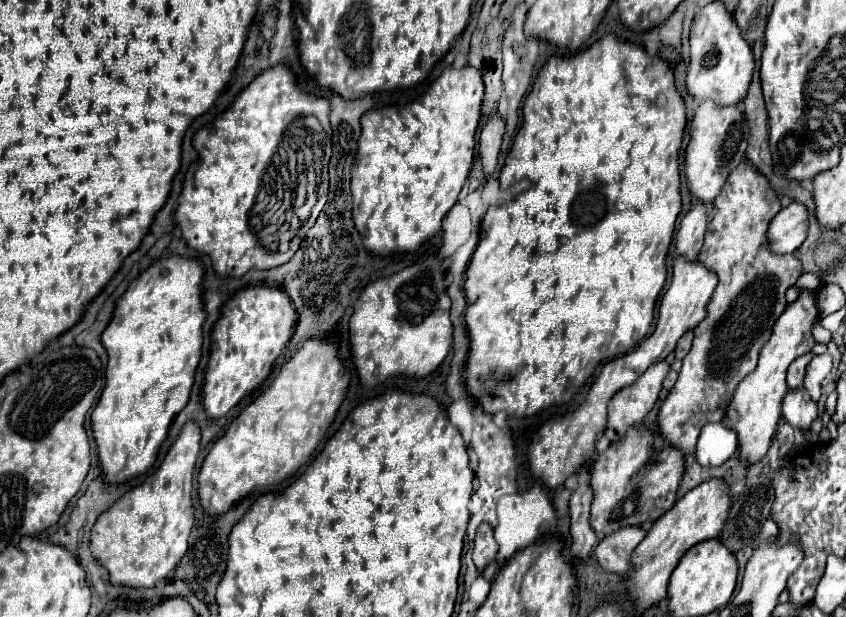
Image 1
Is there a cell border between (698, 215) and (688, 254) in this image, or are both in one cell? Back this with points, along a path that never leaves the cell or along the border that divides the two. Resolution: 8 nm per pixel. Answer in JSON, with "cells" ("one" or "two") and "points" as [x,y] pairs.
{"cells":"one","points":[[687,234]]}

